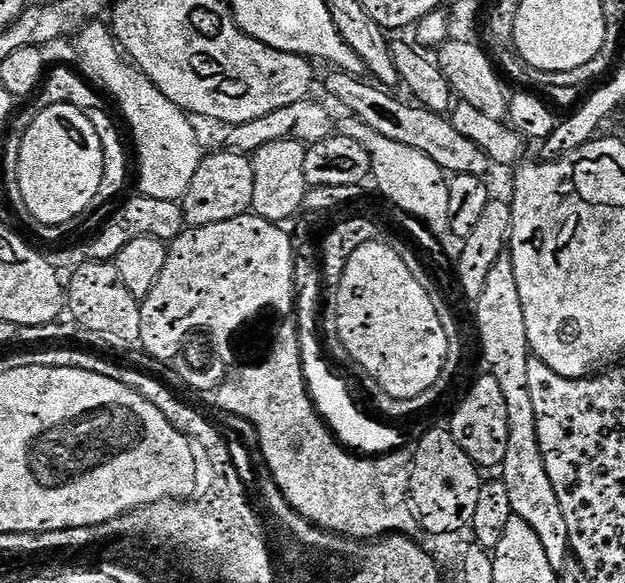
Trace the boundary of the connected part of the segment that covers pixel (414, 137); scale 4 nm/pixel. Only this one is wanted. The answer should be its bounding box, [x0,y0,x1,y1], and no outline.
[325,70,491,177]

